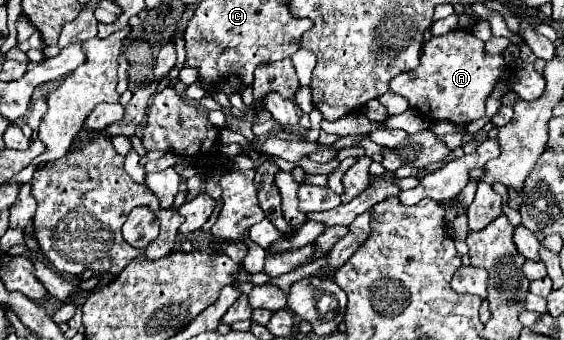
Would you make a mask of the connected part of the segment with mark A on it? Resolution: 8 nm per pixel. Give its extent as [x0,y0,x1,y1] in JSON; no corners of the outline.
[389,29,507,129]

